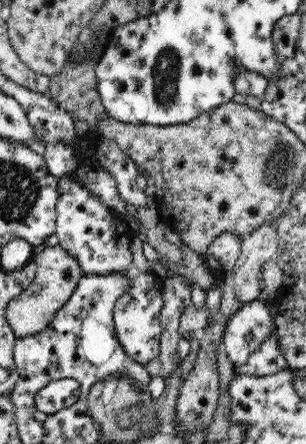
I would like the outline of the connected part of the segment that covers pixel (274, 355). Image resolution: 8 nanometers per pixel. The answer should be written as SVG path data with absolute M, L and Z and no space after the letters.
M273 333L258 351L249 355L248 361L241 366L234 366L234 374L242 375L272 375L288 368Z

